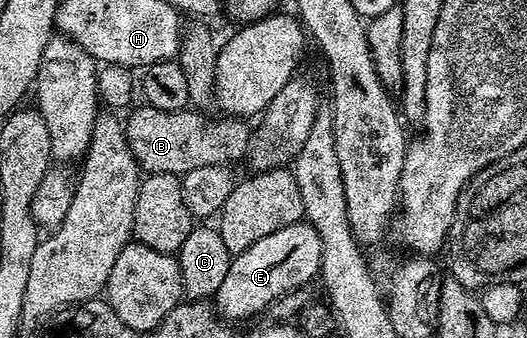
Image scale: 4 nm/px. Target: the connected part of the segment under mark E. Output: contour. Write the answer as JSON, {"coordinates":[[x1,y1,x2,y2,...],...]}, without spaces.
{"coordinates":[[306,220,294,222,245,248,245,252,234,255,229,264,229,273,225,275,225,281,221,288,217,288,213,299,213,305,220,318,230,320,230,318,251,318,254,314,266,311,275,305,275,301,281,296,285,296,291,290,298,290,306,287,307,281,318,275,321,264,321,236]]}

